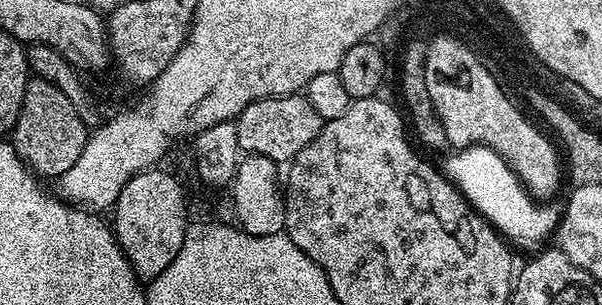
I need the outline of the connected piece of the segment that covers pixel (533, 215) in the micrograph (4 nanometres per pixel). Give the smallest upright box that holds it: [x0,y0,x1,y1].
[441,147,566,254]

